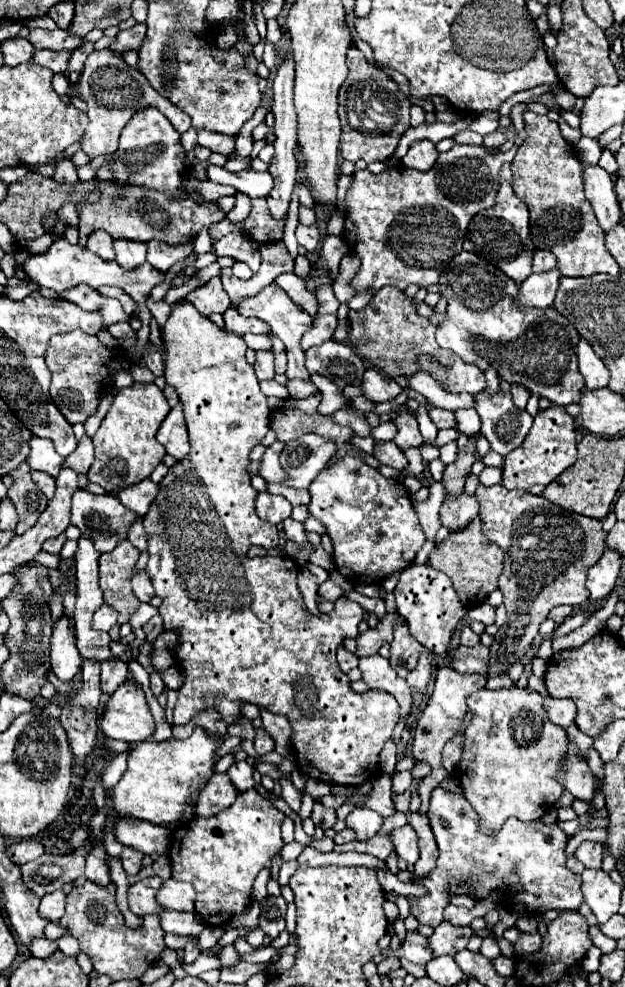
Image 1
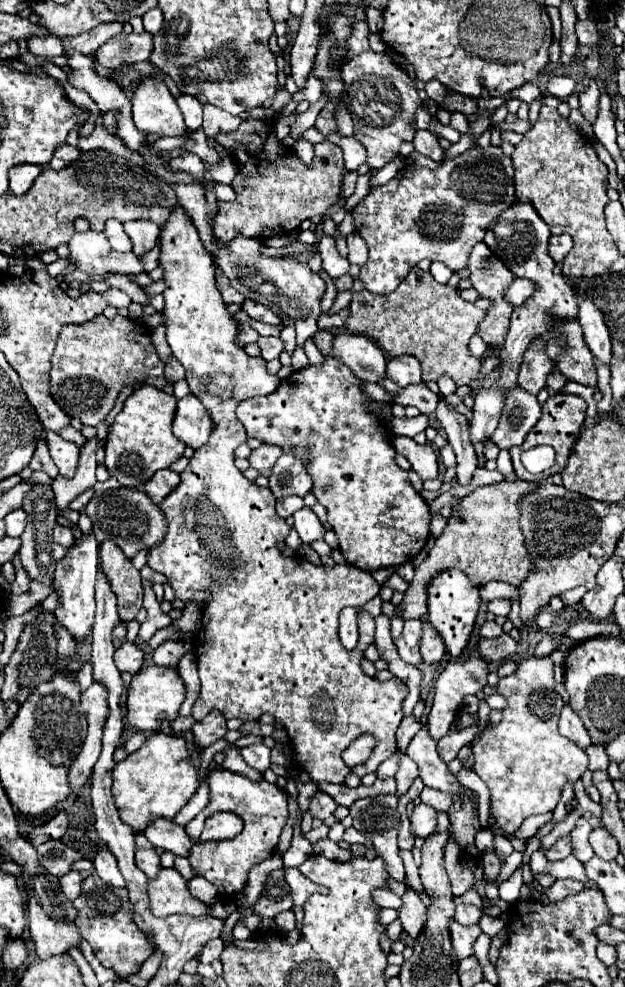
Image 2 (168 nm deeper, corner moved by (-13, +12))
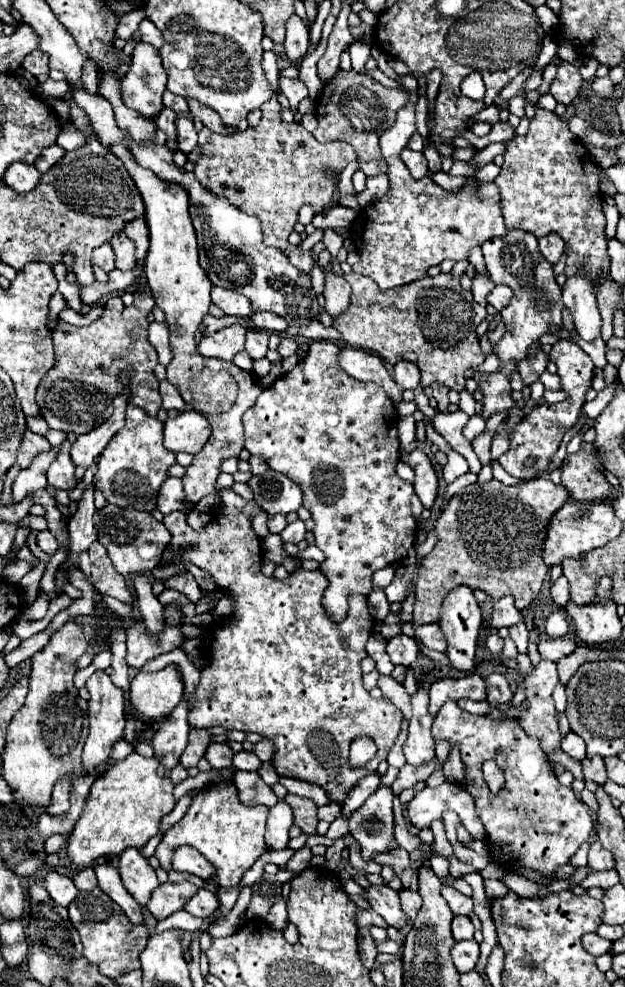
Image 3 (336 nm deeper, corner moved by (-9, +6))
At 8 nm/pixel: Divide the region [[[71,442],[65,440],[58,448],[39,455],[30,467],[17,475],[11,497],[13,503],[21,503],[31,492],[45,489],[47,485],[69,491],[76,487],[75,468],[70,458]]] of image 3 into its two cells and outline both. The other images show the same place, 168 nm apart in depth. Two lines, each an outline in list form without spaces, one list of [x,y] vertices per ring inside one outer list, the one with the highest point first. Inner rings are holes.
[[[65,440],[56,448],[56,455],[47,469],[48,485],[69,491],[76,487],[75,468],[70,458],[71,442]]]
[[[51,446],[49,452],[39,455],[33,460],[30,467],[21,470],[12,485],[13,503],[21,503],[31,492],[46,488],[48,485],[47,469],[55,455],[56,448]]]

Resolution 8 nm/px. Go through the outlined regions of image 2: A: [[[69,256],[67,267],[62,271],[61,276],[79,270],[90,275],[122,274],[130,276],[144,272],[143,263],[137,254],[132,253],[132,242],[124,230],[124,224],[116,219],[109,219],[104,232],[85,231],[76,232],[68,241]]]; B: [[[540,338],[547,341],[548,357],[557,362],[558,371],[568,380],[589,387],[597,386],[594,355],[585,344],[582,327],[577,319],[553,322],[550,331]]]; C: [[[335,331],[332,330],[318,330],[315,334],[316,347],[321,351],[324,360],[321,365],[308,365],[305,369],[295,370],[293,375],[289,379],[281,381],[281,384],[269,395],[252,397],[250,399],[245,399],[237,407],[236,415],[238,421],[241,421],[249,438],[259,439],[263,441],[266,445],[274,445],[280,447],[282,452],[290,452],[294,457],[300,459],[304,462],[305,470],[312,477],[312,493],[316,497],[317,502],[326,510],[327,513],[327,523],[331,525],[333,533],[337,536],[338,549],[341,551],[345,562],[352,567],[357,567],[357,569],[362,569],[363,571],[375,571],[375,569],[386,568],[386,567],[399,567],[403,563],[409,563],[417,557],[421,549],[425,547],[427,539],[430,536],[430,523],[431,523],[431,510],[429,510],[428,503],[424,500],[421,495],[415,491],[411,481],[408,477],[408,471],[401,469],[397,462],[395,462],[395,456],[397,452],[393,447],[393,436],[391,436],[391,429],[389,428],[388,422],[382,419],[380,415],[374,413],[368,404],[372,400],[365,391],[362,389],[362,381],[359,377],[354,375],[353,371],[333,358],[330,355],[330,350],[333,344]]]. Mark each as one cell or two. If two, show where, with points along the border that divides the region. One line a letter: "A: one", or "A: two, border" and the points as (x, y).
A: two, border (104, 231), (106, 239), (114, 250), (125, 253), (131, 252)
B: one
C: one

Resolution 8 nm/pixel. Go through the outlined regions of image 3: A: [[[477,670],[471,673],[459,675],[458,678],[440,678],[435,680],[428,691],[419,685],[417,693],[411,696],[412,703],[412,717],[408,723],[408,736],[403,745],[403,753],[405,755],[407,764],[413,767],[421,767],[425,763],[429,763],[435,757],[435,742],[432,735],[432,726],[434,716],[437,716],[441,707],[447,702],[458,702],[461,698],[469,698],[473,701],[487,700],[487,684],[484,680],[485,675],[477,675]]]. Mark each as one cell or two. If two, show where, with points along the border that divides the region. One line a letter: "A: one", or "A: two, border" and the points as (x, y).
A: two, border (428, 691), (427, 707), (428, 711), (434, 715)

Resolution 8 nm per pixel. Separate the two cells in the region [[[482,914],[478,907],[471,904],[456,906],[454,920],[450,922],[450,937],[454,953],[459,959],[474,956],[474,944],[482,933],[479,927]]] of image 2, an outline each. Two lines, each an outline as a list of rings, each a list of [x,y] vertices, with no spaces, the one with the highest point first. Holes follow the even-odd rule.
[[[460,904],[456,906],[456,912],[454,913],[454,920],[460,925],[474,925],[479,924],[483,912],[473,905]]]
[[[455,920],[450,922],[450,937],[454,953],[459,959],[474,956],[474,944],[481,935],[479,924],[460,925]]]

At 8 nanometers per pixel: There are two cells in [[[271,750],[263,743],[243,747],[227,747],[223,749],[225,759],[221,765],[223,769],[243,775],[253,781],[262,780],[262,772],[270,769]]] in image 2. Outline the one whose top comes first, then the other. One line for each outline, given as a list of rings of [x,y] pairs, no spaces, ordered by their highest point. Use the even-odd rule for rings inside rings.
[[[263,743],[249,745],[248,747],[243,747],[240,750],[240,756],[243,758],[245,763],[247,763],[249,767],[260,772],[270,769],[270,765],[272,765],[269,758],[270,753],[271,750],[269,747],[263,745]]]
[[[235,746],[227,747],[227,749],[223,749],[223,755],[225,755],[225,759],[221,765],[223,769],[243,775],[253,781],[262,780],[262,772],[256,771],[245,763],[240,756],[239,748]]]

